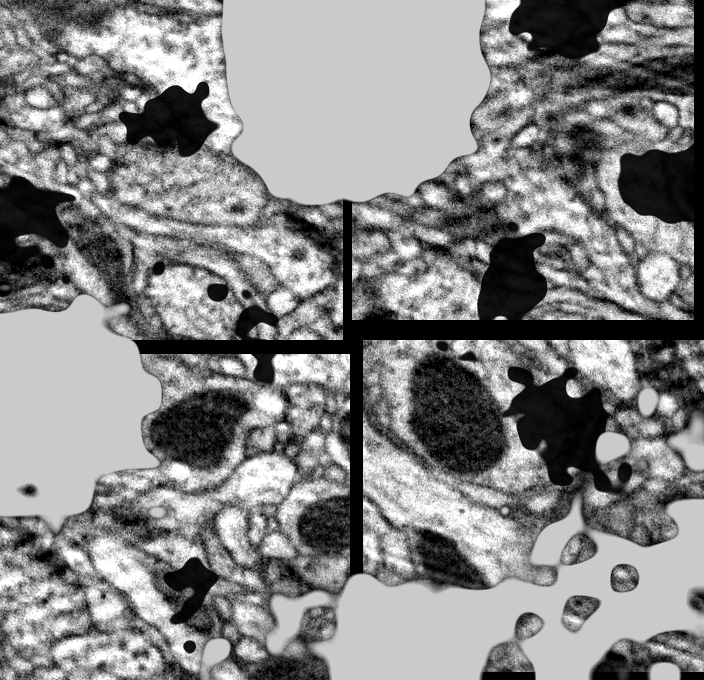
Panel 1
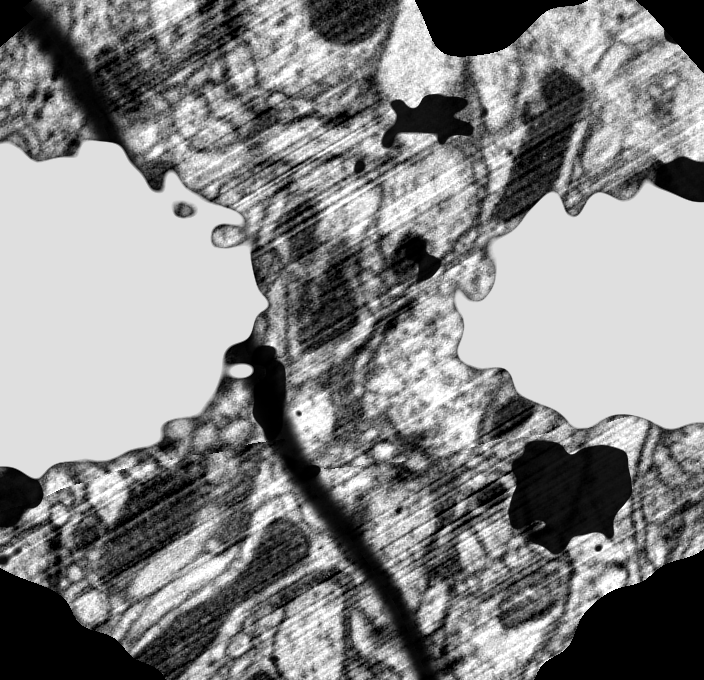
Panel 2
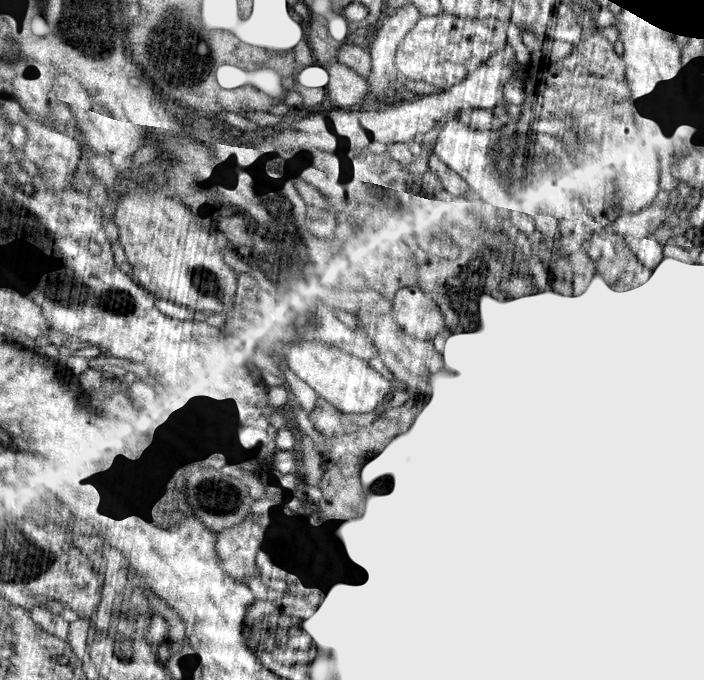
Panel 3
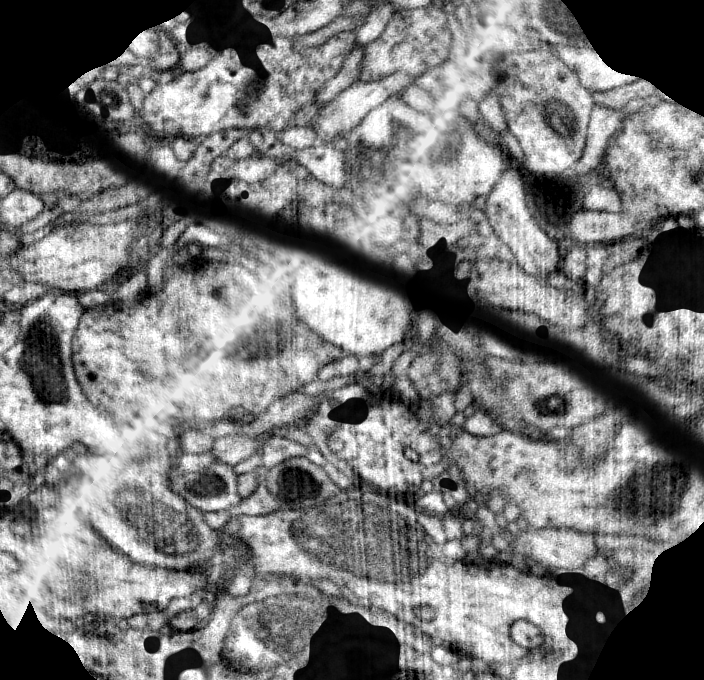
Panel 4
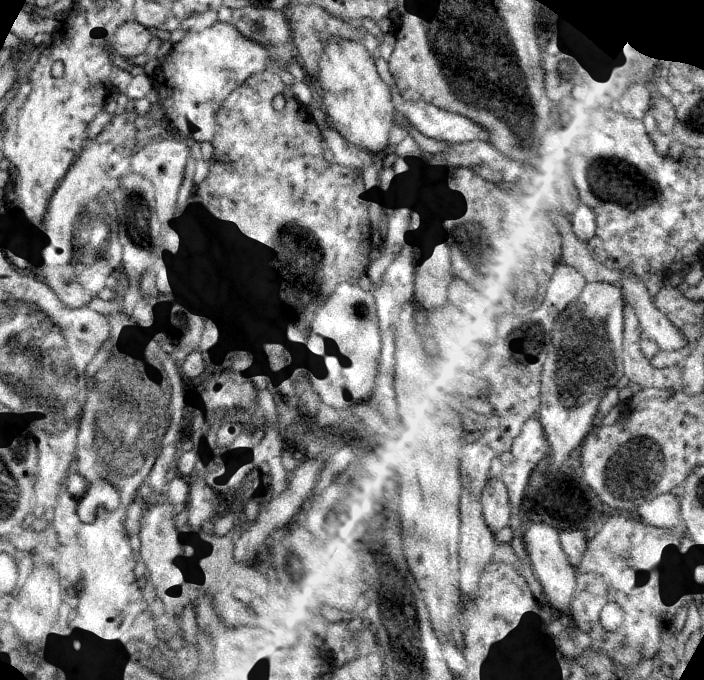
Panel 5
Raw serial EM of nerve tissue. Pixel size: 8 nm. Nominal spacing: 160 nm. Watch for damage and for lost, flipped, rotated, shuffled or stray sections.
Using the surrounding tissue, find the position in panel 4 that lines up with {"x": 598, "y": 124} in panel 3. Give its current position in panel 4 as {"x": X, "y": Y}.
{"x": 386, "y": 63}

